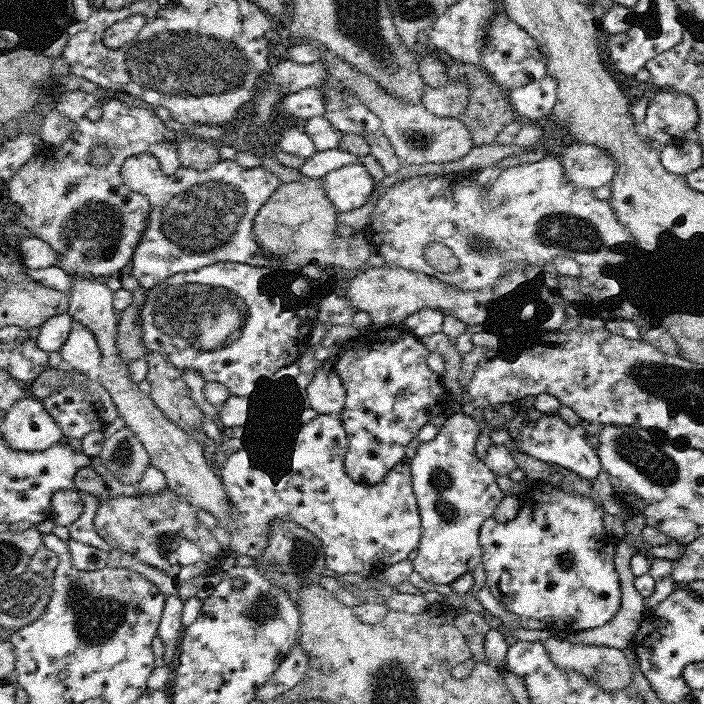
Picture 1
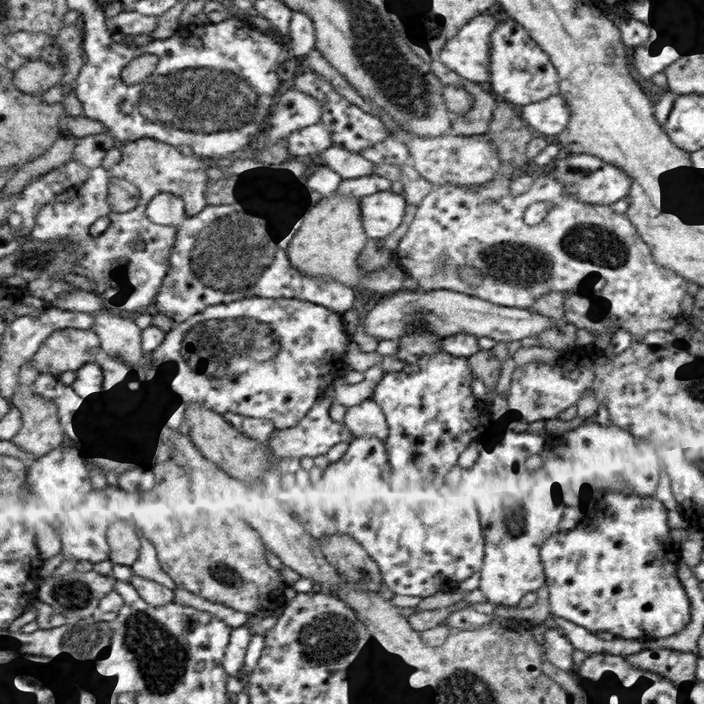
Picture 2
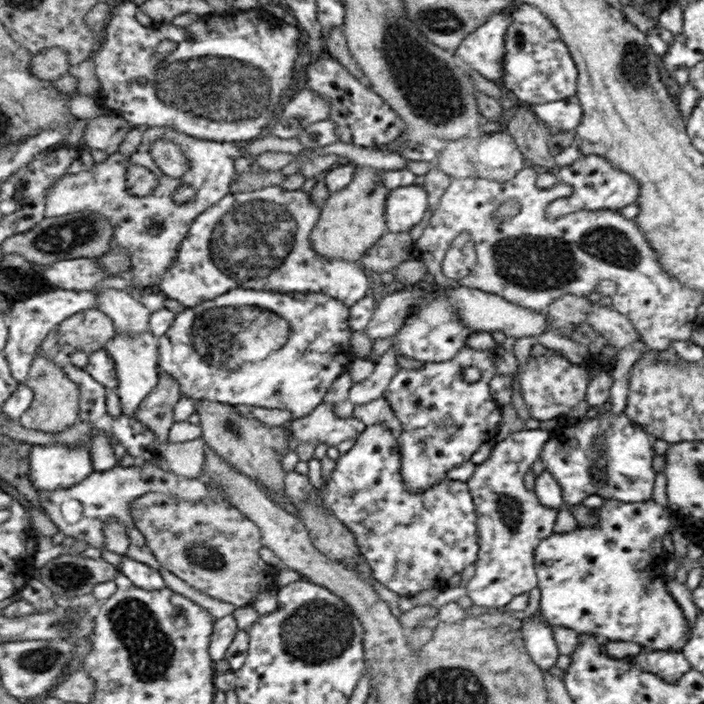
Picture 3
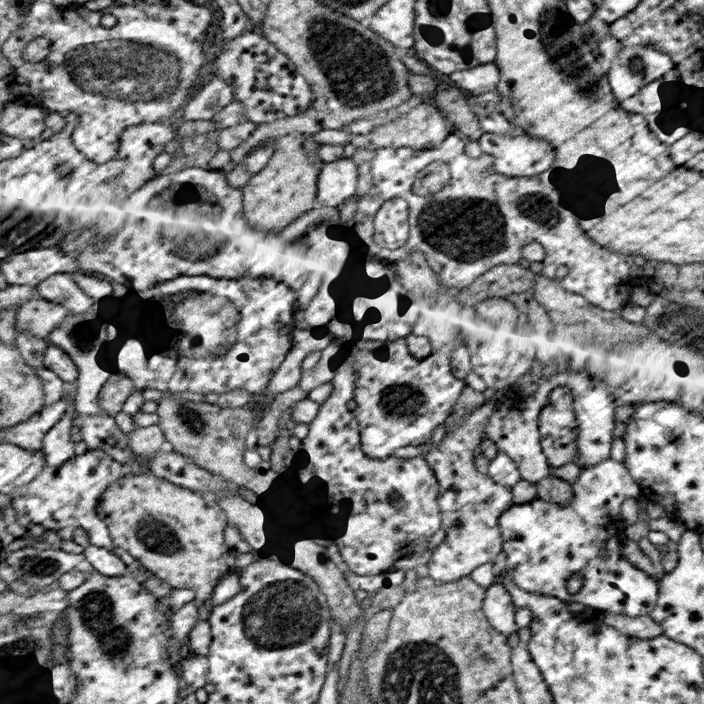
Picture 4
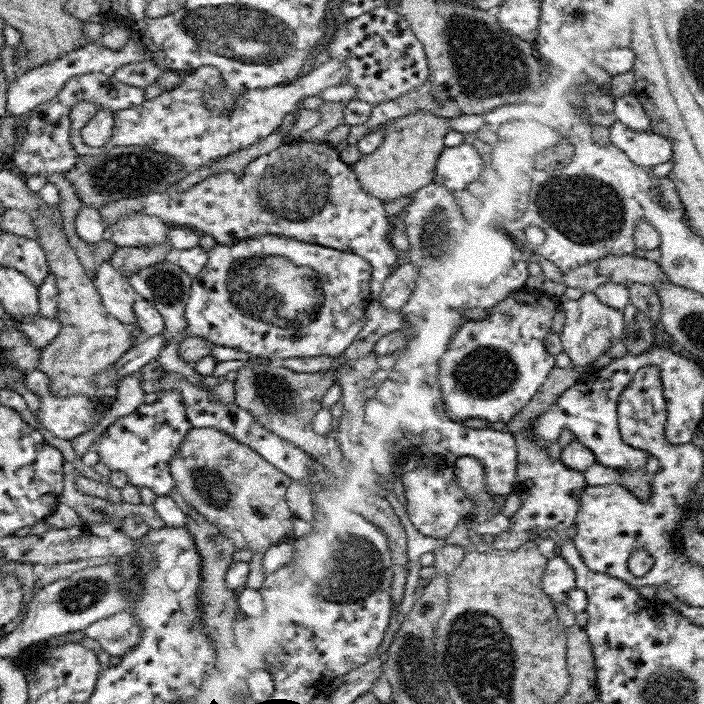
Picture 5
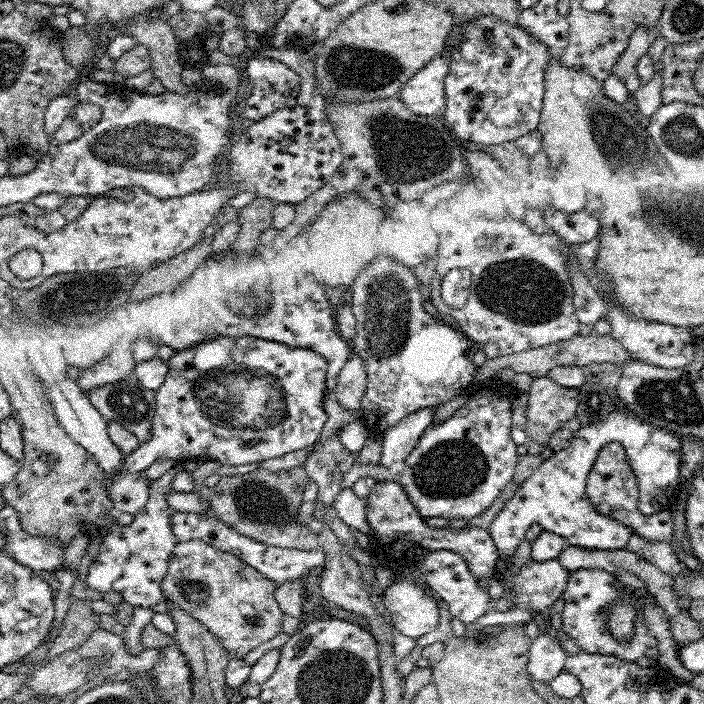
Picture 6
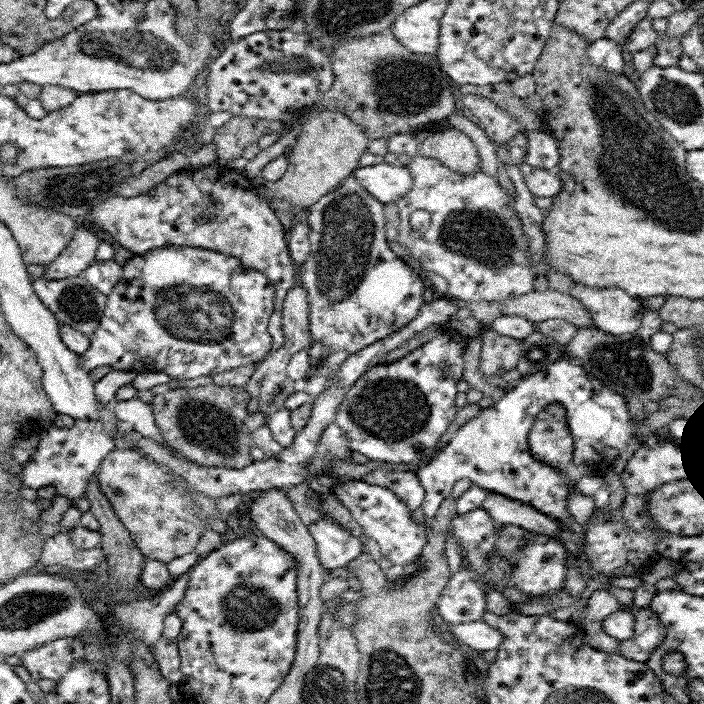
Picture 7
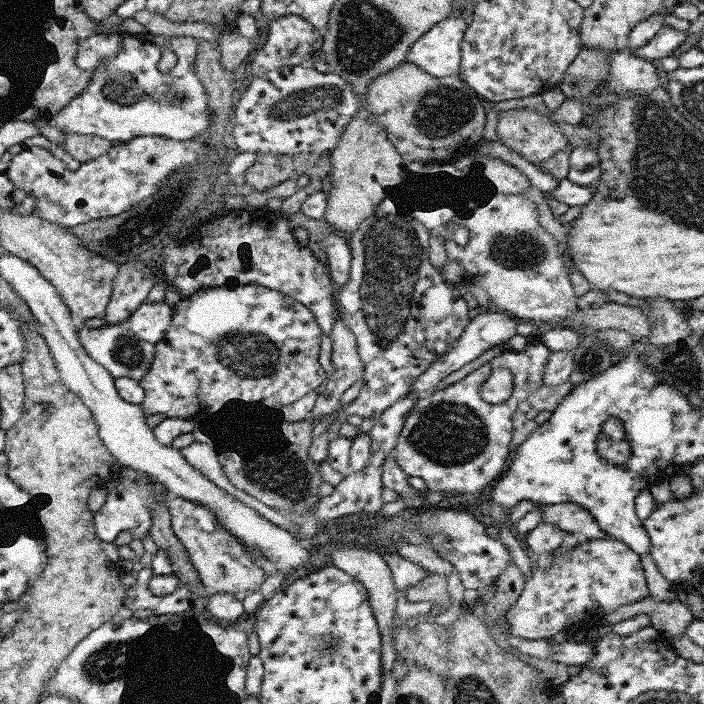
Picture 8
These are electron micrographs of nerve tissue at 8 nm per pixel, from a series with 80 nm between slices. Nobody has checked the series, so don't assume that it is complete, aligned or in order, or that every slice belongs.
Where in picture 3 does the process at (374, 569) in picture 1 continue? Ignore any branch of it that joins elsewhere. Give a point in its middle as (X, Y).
(415, 540)

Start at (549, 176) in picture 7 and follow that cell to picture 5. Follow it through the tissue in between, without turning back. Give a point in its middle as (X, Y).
(648, 149)

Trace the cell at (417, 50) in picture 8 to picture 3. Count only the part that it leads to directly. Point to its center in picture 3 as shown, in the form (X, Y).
(483, 50)

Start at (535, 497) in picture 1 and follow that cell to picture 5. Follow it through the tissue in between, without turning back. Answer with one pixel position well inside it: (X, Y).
(609, 524)

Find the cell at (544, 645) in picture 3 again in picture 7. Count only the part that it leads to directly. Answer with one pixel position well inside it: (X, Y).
(463, 600)

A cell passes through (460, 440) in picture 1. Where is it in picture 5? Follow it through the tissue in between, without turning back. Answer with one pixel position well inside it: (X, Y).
(550, 493)

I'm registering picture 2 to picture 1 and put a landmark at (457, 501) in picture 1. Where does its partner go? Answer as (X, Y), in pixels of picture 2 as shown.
(516, 516)

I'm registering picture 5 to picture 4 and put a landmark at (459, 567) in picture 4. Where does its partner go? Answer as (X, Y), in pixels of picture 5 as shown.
(524, 541)

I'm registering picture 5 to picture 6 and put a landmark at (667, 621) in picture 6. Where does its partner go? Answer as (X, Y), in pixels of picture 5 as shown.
(683, 551)

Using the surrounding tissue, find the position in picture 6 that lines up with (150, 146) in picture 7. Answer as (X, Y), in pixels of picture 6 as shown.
(168, 241)

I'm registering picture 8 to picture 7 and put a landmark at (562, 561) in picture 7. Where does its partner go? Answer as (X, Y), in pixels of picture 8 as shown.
(632, 570)

